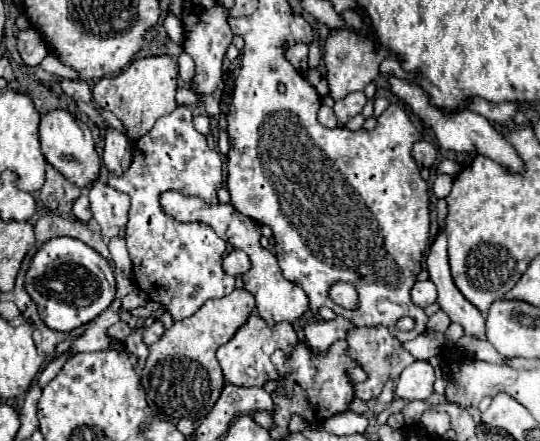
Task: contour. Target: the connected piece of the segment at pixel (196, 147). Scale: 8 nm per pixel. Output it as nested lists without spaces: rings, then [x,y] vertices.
[[[178,106],[172,114],[160,118],[154,128],[134,142],[134,158],[130,168],[124,172],[122,178],[108,176],[108,184],[116,188],[118,192],[124,192],[132,198],[132,206],[128,212],[128,224],[126,224],[126,242],[128,252],[134,266],[134,280],[140,290],[148,294],[148,300],[160,304],[164,312],[172,316],[174,322],[184,320],[192,316],[206,300],[210,298],[224,298],[234,290],[236,278],[226,274],[222,270],[222,258],[226,252],[226,242],[220,240],[210,228],[200,224],[180,224],[172,218],[164,216],[158,196],[166,190],[178,190],[178,192],[190,192],[190,184],[200,184],[200,198],[206,202],[218,202],[216,188],[222,184],[222,160],[216,150],[212,150],[206,144],[206,138],[194,130],[192,126],[192,114],[186,106]]]

